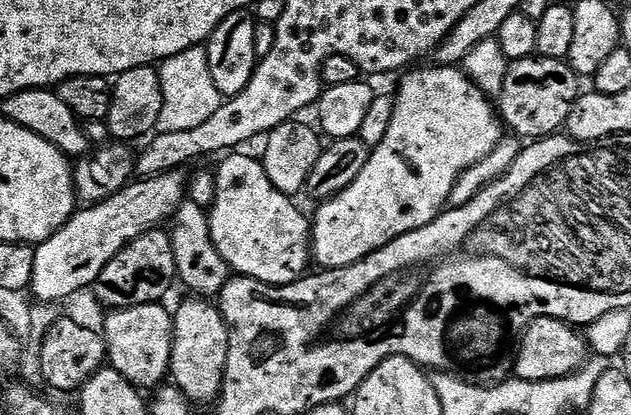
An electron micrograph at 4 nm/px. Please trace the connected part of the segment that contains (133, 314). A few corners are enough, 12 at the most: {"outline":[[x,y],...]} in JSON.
{"outline":[[168,305],[108,311],[107,359],[154,390],[173,354]]}

